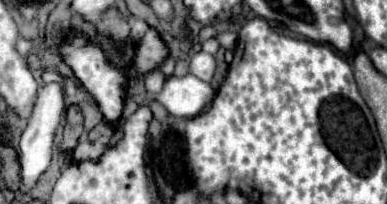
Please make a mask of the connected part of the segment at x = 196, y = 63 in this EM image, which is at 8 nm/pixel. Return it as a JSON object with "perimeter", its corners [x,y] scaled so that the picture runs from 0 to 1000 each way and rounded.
{"perimeter":[[[519,250],[519,260],[504,260],[504,270],[494,279],[488,328],[494,328],[494,358],[499,358],[504,377],[514,377],[519,397],[545,397],[550,368],[556,368],[561,309],[556,309],[556,279],[550,279],[550,270]]]}

